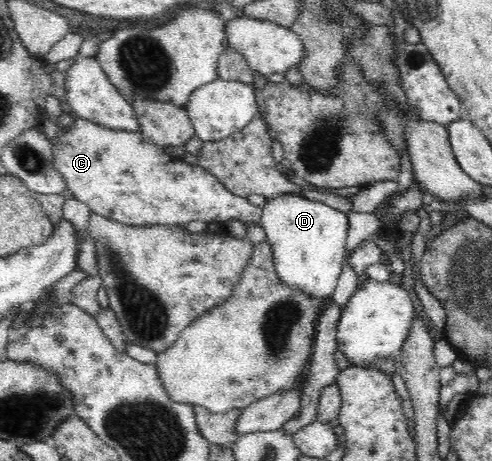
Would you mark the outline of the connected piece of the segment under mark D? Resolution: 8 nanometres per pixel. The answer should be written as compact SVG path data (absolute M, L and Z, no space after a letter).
M287 192L266 198L260 226L273 250L275 273L287 286L323 301L332 297L345 260L345 239L349 231L349 218L345 212L307 196Z

